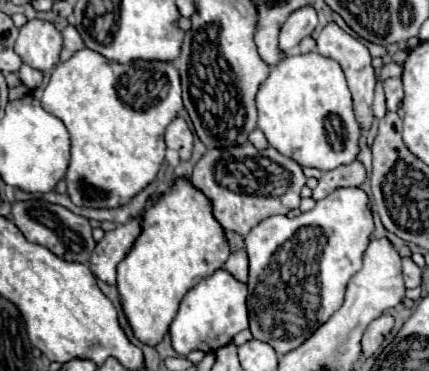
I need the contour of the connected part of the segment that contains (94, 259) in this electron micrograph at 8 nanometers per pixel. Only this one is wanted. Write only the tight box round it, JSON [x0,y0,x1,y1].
[90,219,140,285]

